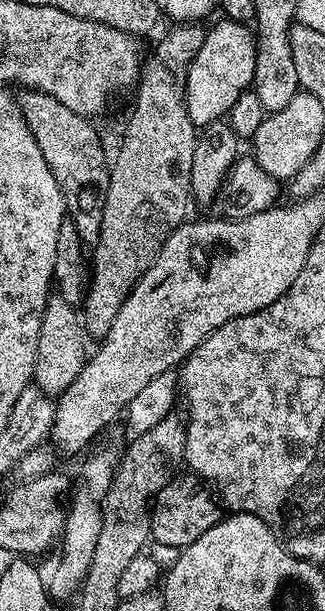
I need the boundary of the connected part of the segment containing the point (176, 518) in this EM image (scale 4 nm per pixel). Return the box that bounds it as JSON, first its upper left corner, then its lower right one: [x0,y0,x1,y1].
[149,472,223,548]

